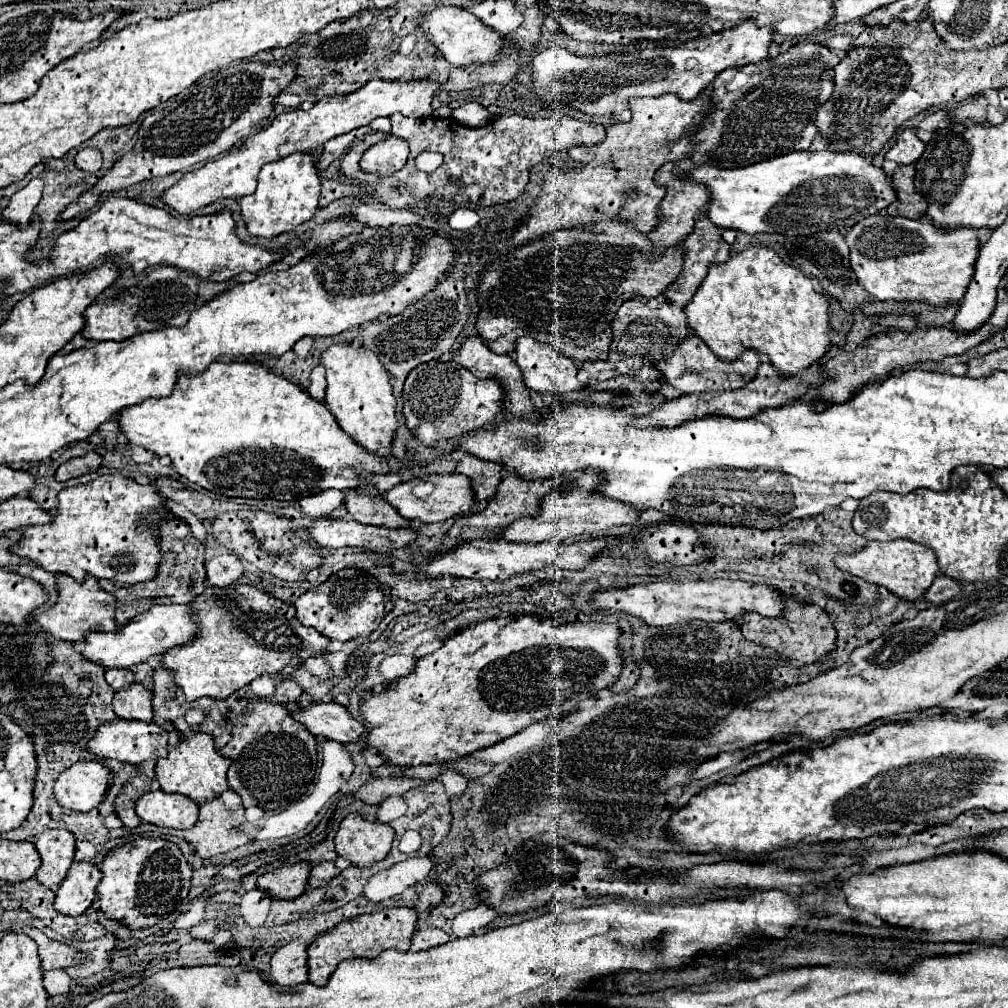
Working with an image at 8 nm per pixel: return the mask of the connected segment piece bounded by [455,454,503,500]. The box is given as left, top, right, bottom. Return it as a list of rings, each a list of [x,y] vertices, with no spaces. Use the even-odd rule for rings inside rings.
[[[465,454],[455,472],[471,478],[477,500],[489,500],[501,482],[501,468],[503,466],[499,462],[487,462],[473,454]]]

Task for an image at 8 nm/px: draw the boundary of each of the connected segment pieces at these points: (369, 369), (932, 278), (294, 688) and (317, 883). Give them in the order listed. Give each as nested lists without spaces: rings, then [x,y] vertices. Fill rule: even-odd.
[[[335,344],[321,356],[321,364],[327,372],[325,404],[339,428],[371,454],[389,448],[399,426],[395,416],[397,402],[391,392],[389,372],[381,366],[377,356],[365,346],[353,348],[351,344]]]
[[[869,216],[859,220],[845,238],[851,248],[851,268],[859,284],[881,302],[925,300],[931,306],[959,304],[975,274],[981,240],[977,230],[935,230],[927,220]]]
[[[283,680],[283,682],[279,682],[279,686],[277,686],[275,694],[273,694],[269,700],[285,706],[285,704],[295,702],[301,694],[303,694],[303,690],[299,688],[299,684],[297,684],[297,682],[293,682],[293,680]]]
[[[321,862],[321,866],[313,866],[309,874],[309,886],[321,888],[327,886],[337,876],[337,868],[333,862]]]

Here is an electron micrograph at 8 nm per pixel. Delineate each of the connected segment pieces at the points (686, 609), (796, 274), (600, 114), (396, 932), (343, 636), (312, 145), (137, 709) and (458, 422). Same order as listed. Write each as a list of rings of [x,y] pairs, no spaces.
[[[663,580],[663,582],[637,584],[627,590],[609,590],[609,592],[595,594],[593,608],[623,610],[631,616],[641,618],[649,626],[671,626],[689,620],[727,622],[727,620],[741,618],[745,612],[757,612],[765,618],[779,618],[785,612],[781,590],[769,584],[755,584],[755,582],[741,582],[741,580],[709,580],[709,582]]]
[[[753,246],[731,256],[731,260],[725,264],[711,266],[697,294],[687,304],[685,314],[693,332],[709,346],[717,358],[735,362],[745,350],[755,350],[769,358],[781,378],[795,376],[813,362],[825,358],[831,350],[829,302],[813,290],[811,278],[807,278],[801,270],[787,266],[771,248]]]
[[[745,20],[739,26],[723,32],[715,32],[709,36],[697,36],[679,46],[655,46],[639,52],[613,52],[605,56],[577,56],[561,44],[553,42],[549,48],[541,50],[531,60],[531,92],[541,100],[541,106],[549,112],[571,114],[571,110],[579,110],[579,114],[591,118],[591,124],[613,126],[615,122],[629,122],[631,110],[629,100],[633,96],[661,96],[661,94],[677,94],[681,100],[689,102],[705,90],[719,72],[727,68],[737,68],[745,64],[757,64],[767,58],[769,42],[773,40],[773,28],[759,28],[753,20]]]
[[[387,908],[375,914],[361,916],[351,922],[341,922],[331,932],[317,936],[309,946],[309,982],[315,986],[325,986],[339,962],[347,958],[377,958],[383,950],[395,948],[407,952],[411,946],[411,936],[417,930],[417,912],[413,908]]]
[[[351,566],[331,574],[329,580],[325,580],[323,584],[303,592],[297,598],[295,608],[297,608],[297,620],[303,626],[311,626],[331,640],[347,642],[353,638],[369,636],[379,626],[379,622],[393,610],[393,598],[391,598],[389,586],[385,596],[381,586],[371,576],[363,574],[357,566]]]
[[[371,80],[363,88],[345,96],[327,96],[321,98],[311,110],[293,110],[279,114],[273,124],[255,136],[247,138],[239,150],[231,150],[223,158],[211,160],[205,166],[187,172],[175,186],[161,194],[161,200],[171,206],[175,212],[187,216],[199,208],[205,208],[219,198],[243,198],[255,192],[259,170],[275,160],[287,158],[295,152],[313,152],[323,146],[327,140],[347,134],[355,128],[369,126],[379,116],[391,116],[393,112],[401,112],[409,118],[431,116],[431,98],[439,84],[423,80],[423,82],[389,82],[389,80]]]
[[[133,684],[127,690],[119,690],[113,696],[113,710],[121,720],[141,720],[151,722],[151,692],[141,684]]]
[[[427,362],[411,370],[403,388],[405,424],[421,444],[435,448],[491,424],[501,412],[503,390],[497,380],[481,380],[455,362]]]

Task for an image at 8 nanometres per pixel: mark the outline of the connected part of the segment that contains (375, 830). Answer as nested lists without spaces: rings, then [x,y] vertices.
[[[349,814],[335,836],[337,854],[353,866],[367,868],[383,860],[393,844],[395,830],[389,824],[369,822],[359,814]]]

